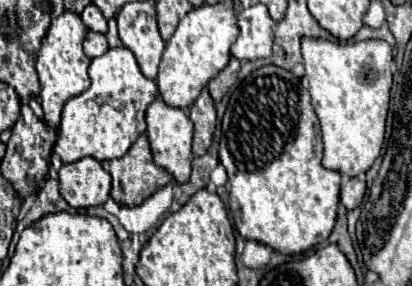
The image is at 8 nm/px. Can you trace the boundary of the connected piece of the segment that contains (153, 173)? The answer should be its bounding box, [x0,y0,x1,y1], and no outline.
[102,134,172,206]

